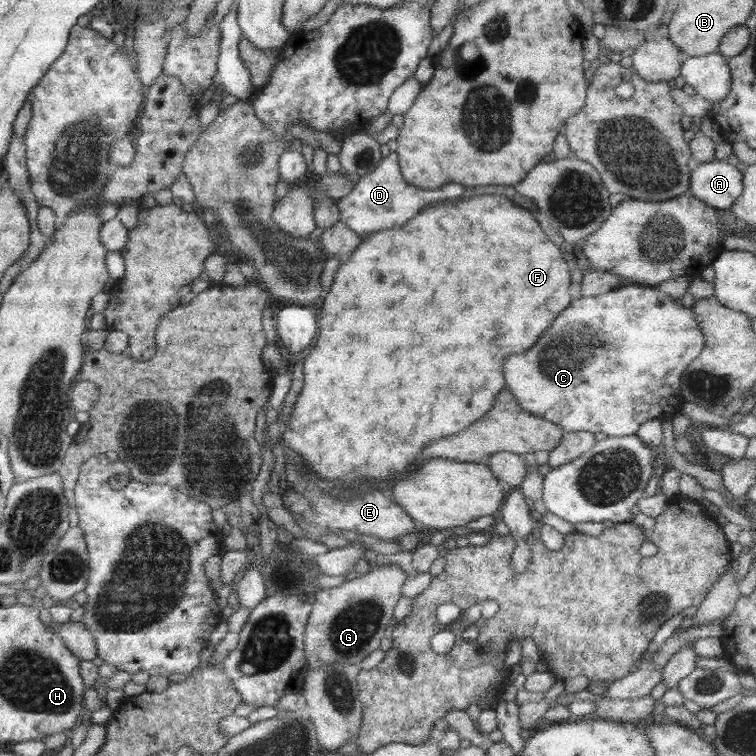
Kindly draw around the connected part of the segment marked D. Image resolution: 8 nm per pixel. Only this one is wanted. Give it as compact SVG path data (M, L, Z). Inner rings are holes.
M392 150L386 158L380 160L374 170L360 177L354 188L350 190L350 194L337 201L339 218L360 238L364 238L372 232L402 227L406 221L418 215L426 204L458 200L458 196L462 196L463 188L462 184L455 183L448 183L435 189L418 189L408 184L401 174L398 154Z

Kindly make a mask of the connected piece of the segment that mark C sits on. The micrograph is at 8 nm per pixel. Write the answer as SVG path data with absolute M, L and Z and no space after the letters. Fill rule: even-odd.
M625 283L620 286L619 290L612 289L600 295L582 296L572 300L572 304L552 322L552 326L538 338L538 342L530 350L526 350L522 354L506 356L506 360L502 364L502 374L506 378L507 389L516 398L518 406L522 410L530 412L532 416L538 416L538 418L558 424L566 432L586 430L594 433L604 432L606 437L630 436L636 434L638 427L650 419L672 420L676 414L680 413L680 408L684 404L682 388L680 388L680 374L684 372L686 366L698 358L702 347L704 347L704 336L696 324L694 312L691 308L686 308L680 298L670 298L668 294L660 292L654 286Z

